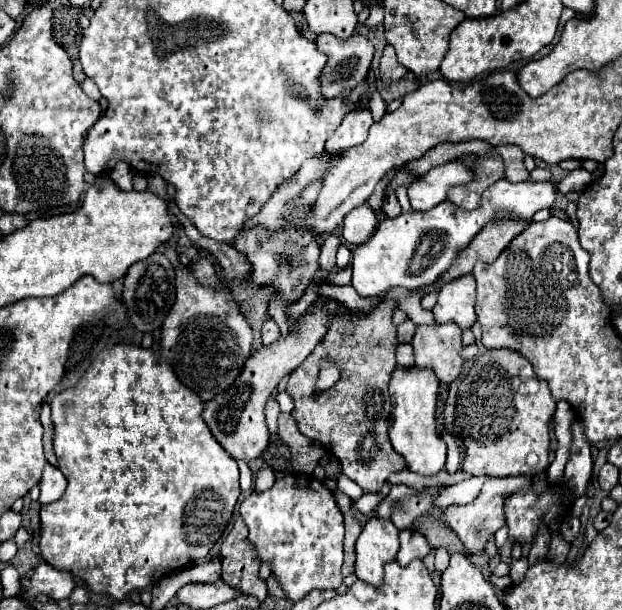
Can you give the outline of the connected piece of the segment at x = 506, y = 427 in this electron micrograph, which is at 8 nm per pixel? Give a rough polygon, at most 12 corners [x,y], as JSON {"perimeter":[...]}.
{"perimeter":[[515,351],[479,355],[455,431],[469,475],[549,467],[555,401]]}

